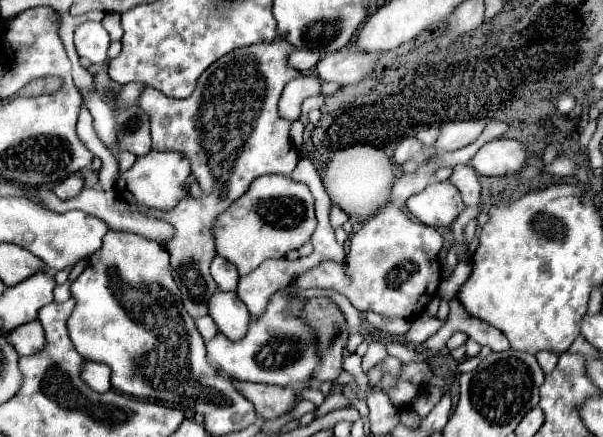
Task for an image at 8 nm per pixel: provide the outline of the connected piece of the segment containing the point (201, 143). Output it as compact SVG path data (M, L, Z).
M282 39L230 51L226 57L212 63L208 67L208 71L204 71L200 75L194 93L186 99L170 99L152 87L146 87L140 95L138 105L142 111L148 113L150 125L152 125L152 149L154 151L182 151L184 155L188 155L192 161L192 173L202 189L200 199L188 197L182 203L178 203L178 207L174 207L174 211L162 213L158 209L146 209L148 215L160 217L160 219L172 223L176 229L176 235L174 235L174 239L170 239L166 243L166 249L170 251L170 257L172 257L172 275L182 291L184 307L194 319L208 315L208 301L218 291L218 285L214 283L214 279L208 271L210 259L214 259L214 255L216 255L214 237L210 235L210 223L214 221L214 217L218 213L226 211L226 207L230 207L230 203L234 203L234 199L238 199L240 195L246 193L246 187L250 187L250 181L254 181L260 175L266 175L266 173L290 175L300 159L300 155L296 153L296 149L290 141L292 121L284 119L278 113L278 101L280 101L284 85L288 81L304 75L286 63L286 51L292 51L292 47L290 47L290 43L286 43Z

